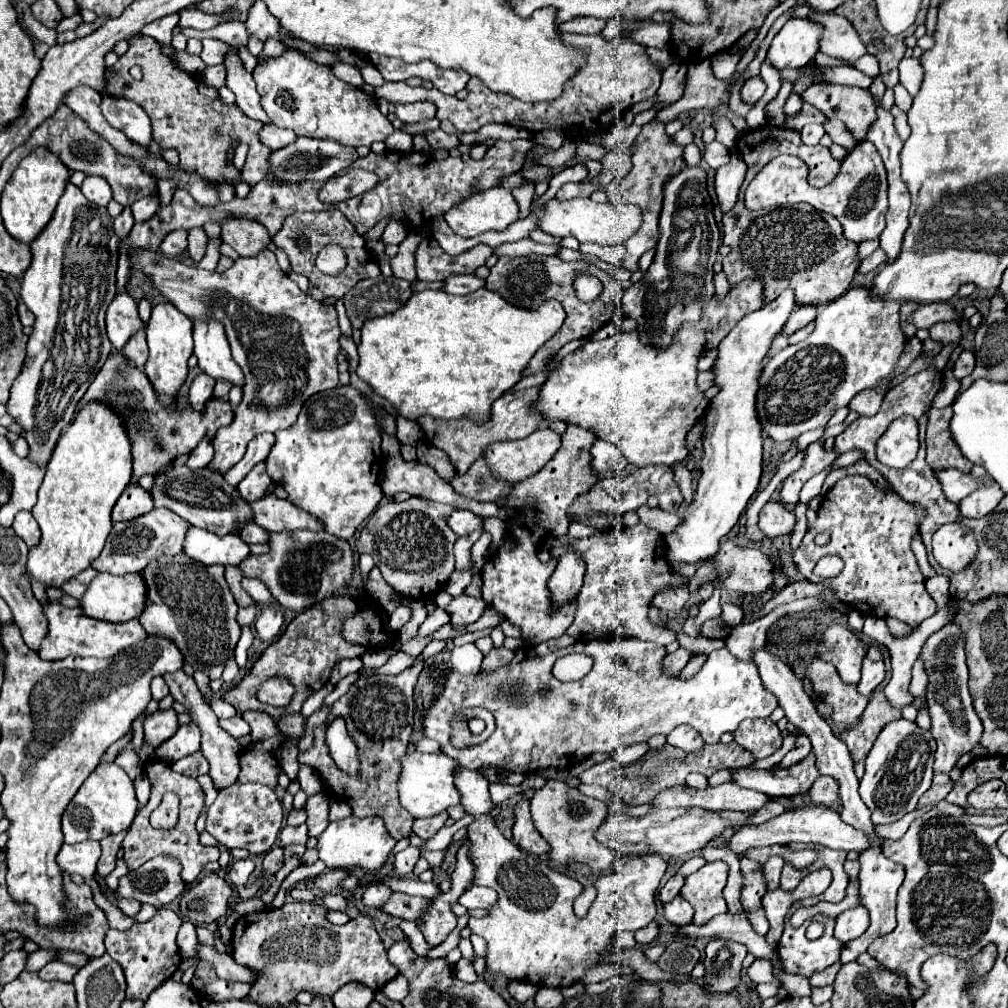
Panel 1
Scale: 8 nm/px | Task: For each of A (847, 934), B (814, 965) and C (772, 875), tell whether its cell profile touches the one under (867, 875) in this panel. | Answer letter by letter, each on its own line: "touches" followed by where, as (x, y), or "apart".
A: touches (868, 924)
B: touches (840, 951)
C: apart

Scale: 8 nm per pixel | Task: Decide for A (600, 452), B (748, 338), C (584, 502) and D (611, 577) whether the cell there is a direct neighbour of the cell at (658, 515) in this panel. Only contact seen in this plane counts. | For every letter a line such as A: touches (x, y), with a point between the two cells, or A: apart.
A: apart
B: touches (677, 527)
C: touches (668, 510)
D: touches (653, 529)

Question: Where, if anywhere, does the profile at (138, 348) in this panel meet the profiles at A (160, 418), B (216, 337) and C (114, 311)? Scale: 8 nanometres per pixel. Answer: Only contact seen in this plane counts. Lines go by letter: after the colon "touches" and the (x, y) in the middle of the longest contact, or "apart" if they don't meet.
A: touches (131, 361)
B: apart
C: touches (131, 338)

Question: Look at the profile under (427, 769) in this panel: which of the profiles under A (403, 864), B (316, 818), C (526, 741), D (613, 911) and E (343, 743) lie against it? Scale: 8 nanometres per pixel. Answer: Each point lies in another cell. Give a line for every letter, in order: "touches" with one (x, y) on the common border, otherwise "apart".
A: apart
B: apart
C: touches (451, 756)
D: touches (456, 786)
E: apart

